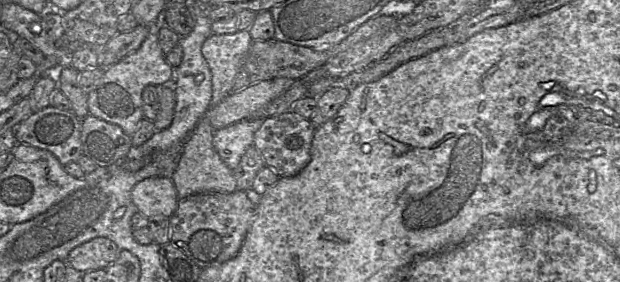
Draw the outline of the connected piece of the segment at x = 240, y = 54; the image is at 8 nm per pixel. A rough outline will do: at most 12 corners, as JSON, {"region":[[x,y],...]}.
{"region":[[250,32],[211,35],[202,55],[212,75],[210,108],[232,93]]}

